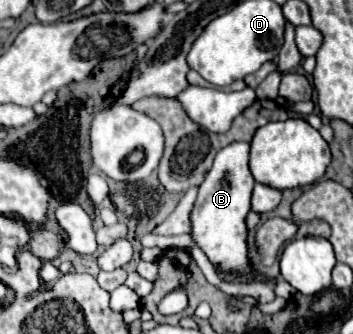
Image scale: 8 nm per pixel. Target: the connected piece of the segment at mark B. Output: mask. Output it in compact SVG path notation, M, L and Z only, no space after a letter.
M236 142L222 148L206 180L200 184L198 200L192 210L192 240L206 252L212 264L230 272L252 272L248 266L246 248L246 214L250 212L250 196L254 188L254 178L248 170L248 142Z

